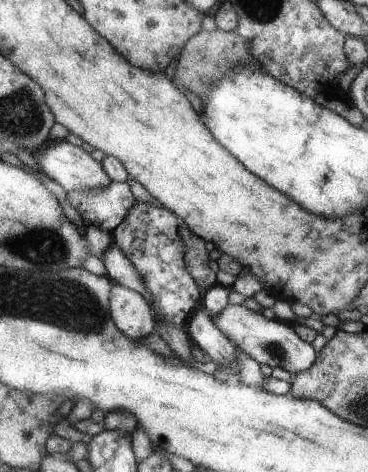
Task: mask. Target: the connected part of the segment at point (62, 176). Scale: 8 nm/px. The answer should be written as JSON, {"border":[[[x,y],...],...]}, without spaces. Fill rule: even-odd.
{"border":[[[67,141],[49,147],[46,144],[33,156],[42,172],[66,191],[100,189],[113,182],[100,162],[94,160],[83,147],[76,147]]]}

